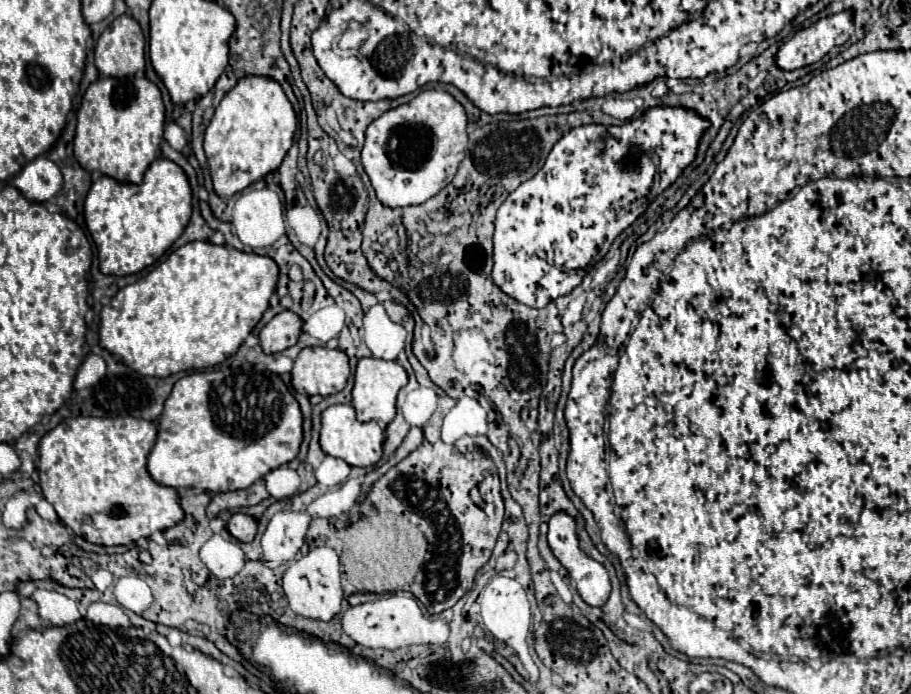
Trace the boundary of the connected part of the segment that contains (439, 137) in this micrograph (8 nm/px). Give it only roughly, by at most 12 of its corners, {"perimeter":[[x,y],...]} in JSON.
{"perimeter":[[422,91],[366,127],[362,165],[386,207],[456,175],[468,117]]}

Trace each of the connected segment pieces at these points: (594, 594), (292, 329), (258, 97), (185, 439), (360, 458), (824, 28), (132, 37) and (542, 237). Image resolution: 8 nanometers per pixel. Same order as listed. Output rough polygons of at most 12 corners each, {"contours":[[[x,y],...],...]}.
{"contours":[[[550,519],[548,543],[568,569],[580,597],[602,607],[610,579],[582,553],[574,519]],[[294,311],[278,313],[260,331],[264,353],[292,347],[302,333]],[[242,77],[204,135],[214,191],[276,171],[296,113],[278,81]],[[252,365],[194,371],[150,475],[236,491],[290,463],[302,411]],[[352,405],[322,413],[320,445],[352,467],[382,457],[382,427]],[[844,9],[798,31],[776,55],[800,69],[844,45],[854,11]],[[128,13],[96,43],[106,77],[144,71],[144,35]],[[652,107],[554,145],[498,209],[494,283],[570,293],[694,161]]]}

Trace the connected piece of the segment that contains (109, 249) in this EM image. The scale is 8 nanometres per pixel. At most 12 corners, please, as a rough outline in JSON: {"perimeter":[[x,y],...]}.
{"perimeter":[[158,157],[142,185],[102,175],[84,219],[100,271],[132,275],[182,235],[192,189]]}

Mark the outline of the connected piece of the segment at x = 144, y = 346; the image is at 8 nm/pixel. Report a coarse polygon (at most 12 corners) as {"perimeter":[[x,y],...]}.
{"perimeter":[[192,241],[100,313],[142,375],[232,357],[278,283],[270,257]]}

